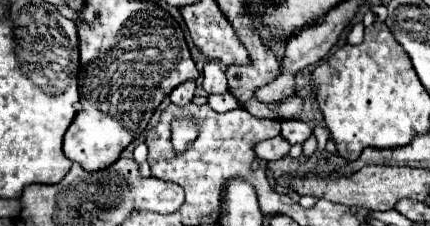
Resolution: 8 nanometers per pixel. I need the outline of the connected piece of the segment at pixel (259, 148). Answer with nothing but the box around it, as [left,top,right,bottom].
[254,136,290,162]

